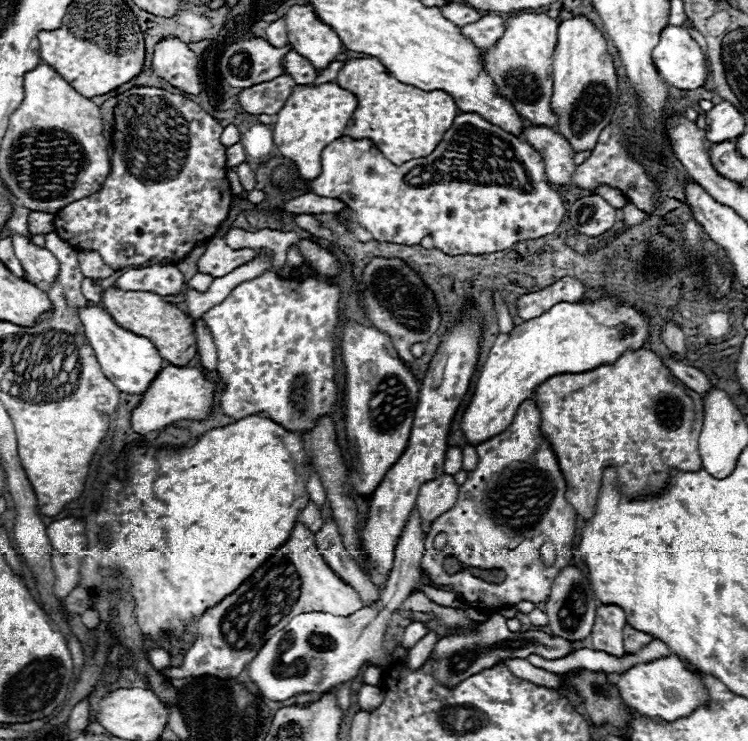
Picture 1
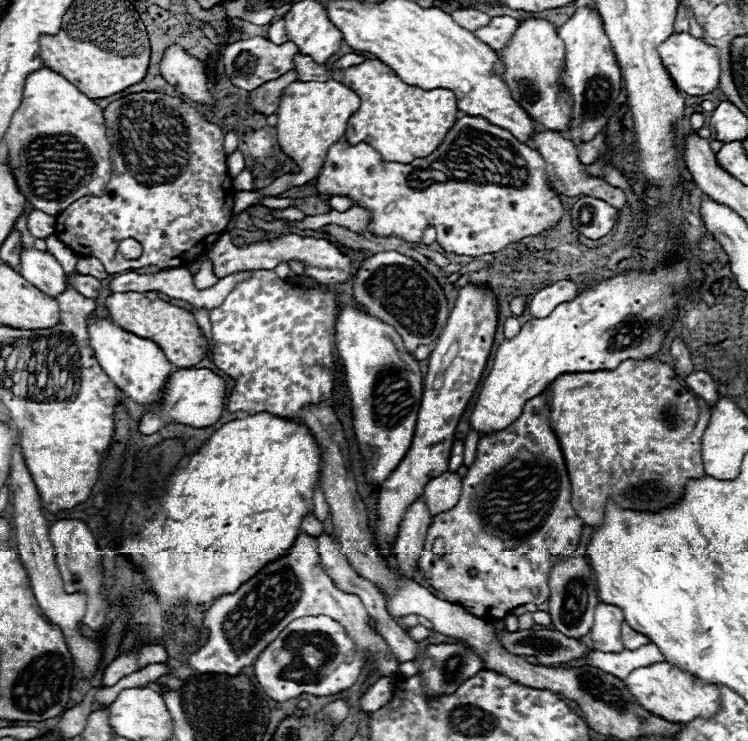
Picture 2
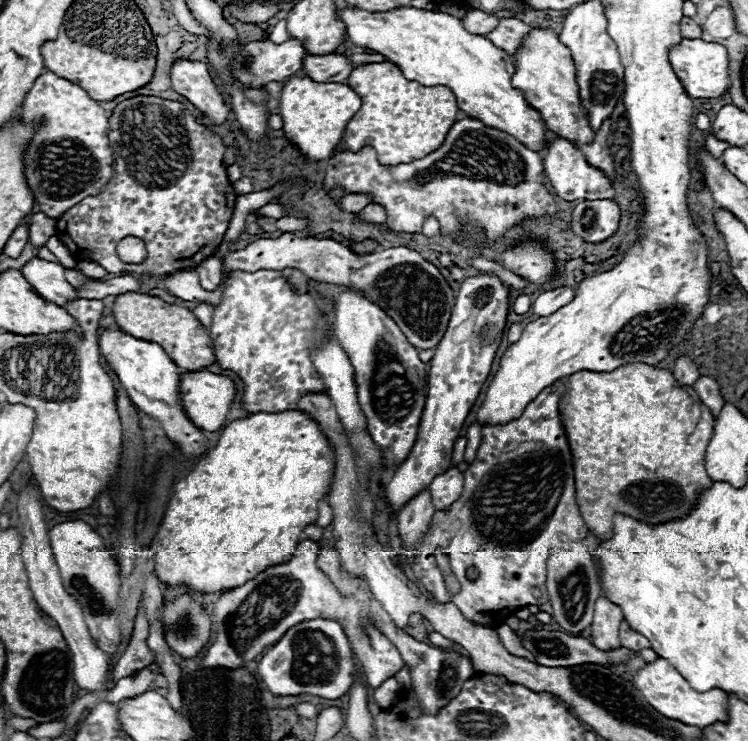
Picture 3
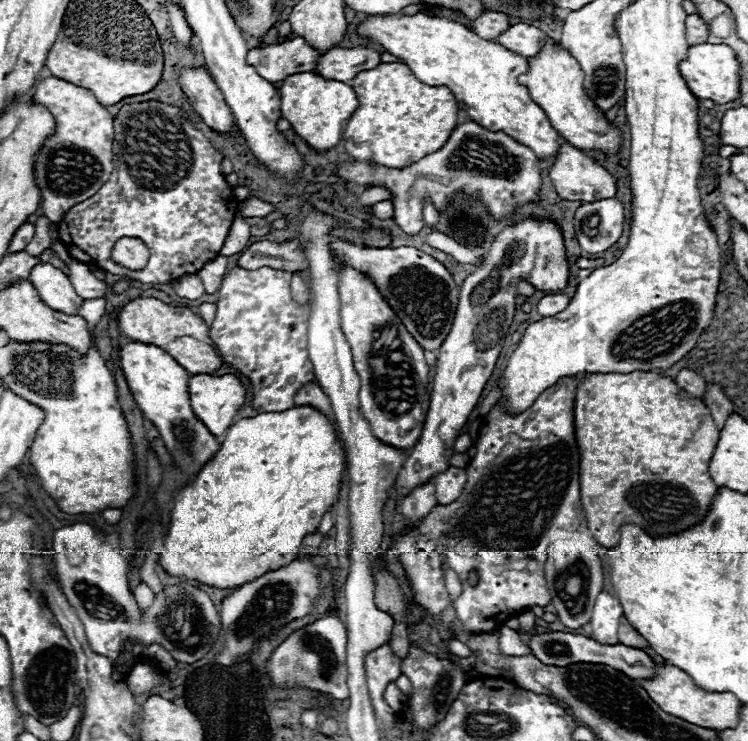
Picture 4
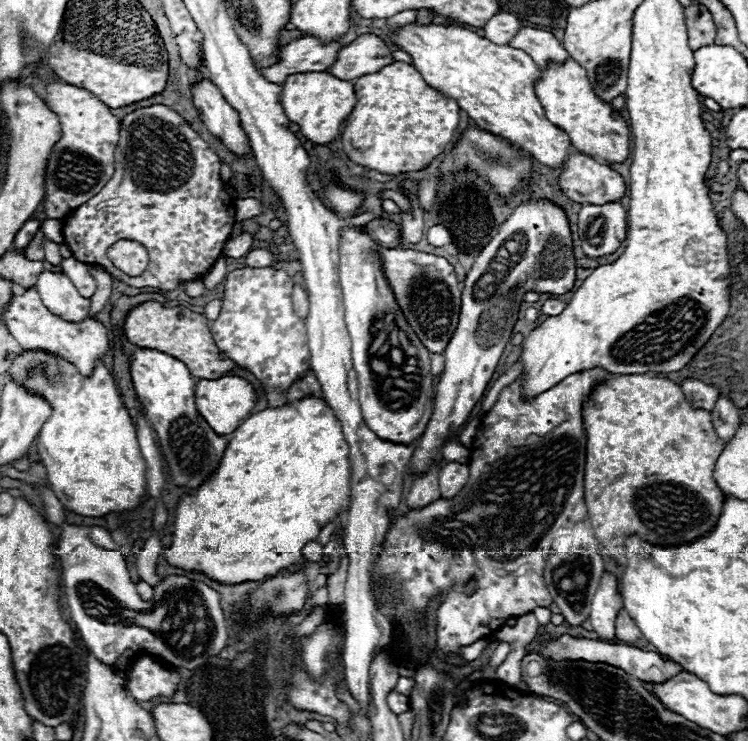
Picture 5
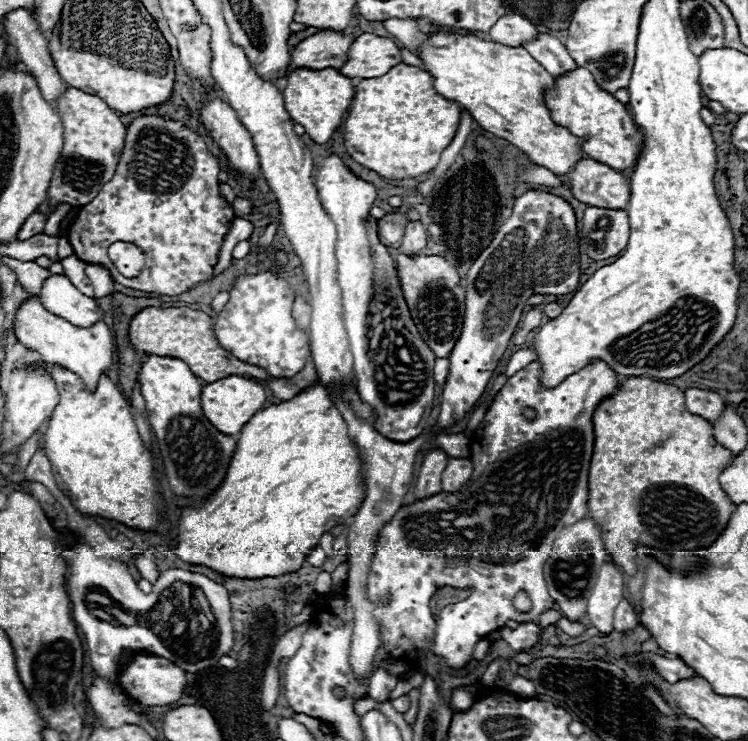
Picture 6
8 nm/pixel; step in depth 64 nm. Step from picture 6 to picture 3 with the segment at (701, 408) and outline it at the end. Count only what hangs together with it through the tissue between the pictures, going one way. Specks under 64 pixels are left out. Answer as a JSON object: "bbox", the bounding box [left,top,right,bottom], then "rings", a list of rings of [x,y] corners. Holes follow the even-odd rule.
{"bbox":[674,354,698,386],"rings":[[[682,354],[676,358],[676,364],[674,364],[674,376],[680,384],[686,384],[686,386],[692,386],[698,378],[698,368],[694,366],[694,362]]]}

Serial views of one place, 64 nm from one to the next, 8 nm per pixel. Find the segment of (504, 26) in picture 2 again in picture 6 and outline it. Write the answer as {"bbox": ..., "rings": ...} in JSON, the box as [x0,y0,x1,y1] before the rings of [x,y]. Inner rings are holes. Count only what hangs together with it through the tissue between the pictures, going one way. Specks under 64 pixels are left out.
{"bbox":[522,32,576,76],"rings":[[[540,32],[536,36],[536,40],[524,42],[522,48],[526,48],[530,52],[530,56],[536,62],[540,62],[552,76],[558,76],[558,74],[562,74],[566,70],[576,68],[576,62],[572,60],[572,56],[564,48],[564,44],[552,34]]]}

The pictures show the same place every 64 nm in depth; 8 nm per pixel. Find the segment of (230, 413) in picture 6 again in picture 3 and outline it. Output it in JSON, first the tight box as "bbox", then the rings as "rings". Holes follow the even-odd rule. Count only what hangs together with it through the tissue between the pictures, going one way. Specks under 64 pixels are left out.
{"bbox":[178,370,236,432],"rings":[[[208,370],[182,372],[178,392],[180,392],[180,402],[182,402],[182,408],[184,408],[184,414],[188,416],[188,420],[194,426],[198,426],[202,430],[210,430],[210,432],[218,430],[224,424],[226,414],[228,414],[230,406],[234,404],[234,396],[236,396],[234,382],[228,376],[218,376]]]}

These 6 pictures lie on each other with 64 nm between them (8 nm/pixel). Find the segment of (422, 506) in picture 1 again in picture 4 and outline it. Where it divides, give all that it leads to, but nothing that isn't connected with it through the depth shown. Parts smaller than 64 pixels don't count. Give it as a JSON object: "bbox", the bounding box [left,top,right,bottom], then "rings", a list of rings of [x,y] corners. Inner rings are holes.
{"bbox":[434,466,466,504],"rings":[[[450,466],[446,472],[440,472],[434,476],[434,488],[436,488],[436,502],[438,504],[450,504],[454,502],[466,484],[466,470]]]}

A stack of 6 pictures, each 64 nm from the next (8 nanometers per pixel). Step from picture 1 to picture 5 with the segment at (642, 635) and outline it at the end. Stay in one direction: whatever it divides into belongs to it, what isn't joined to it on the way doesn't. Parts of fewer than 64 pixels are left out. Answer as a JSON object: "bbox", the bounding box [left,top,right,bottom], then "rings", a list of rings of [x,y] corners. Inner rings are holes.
{"bbox":[616,610,640,644],"rings":[[[620,610],[620,616],[616,618],[616,638],[628,644],[636,644],[640,640],[640,630],[636,628],[636,624],[632,622],[632,618],[628,616],[626,610]]]}

